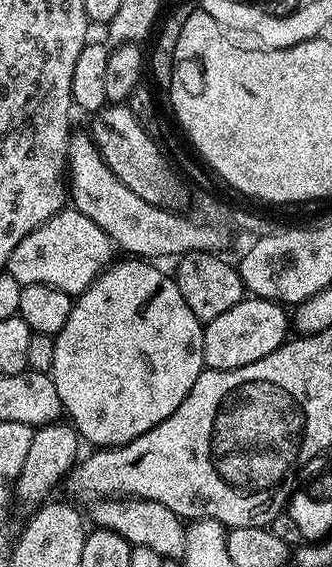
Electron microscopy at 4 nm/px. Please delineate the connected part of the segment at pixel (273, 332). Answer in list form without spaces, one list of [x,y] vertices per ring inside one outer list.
[[[246,296],[234,308],[214,316],[204,326],[202,336],[202,356],[204,365],[209,370],[237,370],[262,356],[270,356],[289,337],[290,314],[281,303],[271,302],[265,298]]]

